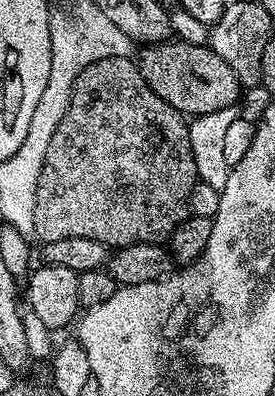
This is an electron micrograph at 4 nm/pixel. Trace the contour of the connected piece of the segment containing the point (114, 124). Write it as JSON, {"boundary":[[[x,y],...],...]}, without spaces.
{"boundary":[[[130,56],[107,57],[103,61],[95,61],[93,67],[83,69],[77,80],[73,82],[73,92],[67,105],[67,113],[63,113],[63,121],[55,129],[55,139],[47,145],[47,157],[43,161],[43,173],[39,173],[37,182],[37,196],[35,197],[35,229],[33,235],[39,237],[40,242],[47,244],[54,239],[63,241],[63,237],[91,237],[91,241],[99,241],[104,247],[116,249],[135,245],[136,243],[161,243],[168,240],[177,226],[187,218],[189,197],[187,188],[192,189],[198,183],[195,157],[191,149],[189,123],[186,116],[163,101],[163,97],[154,95],[141,75],[140,66]]]}

